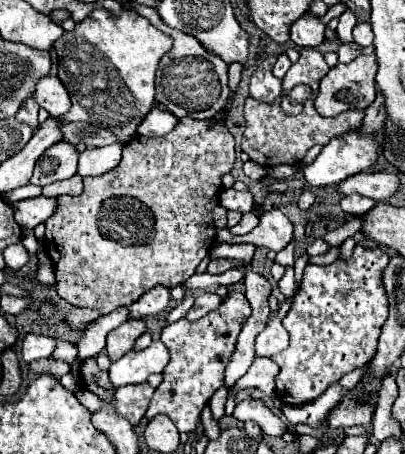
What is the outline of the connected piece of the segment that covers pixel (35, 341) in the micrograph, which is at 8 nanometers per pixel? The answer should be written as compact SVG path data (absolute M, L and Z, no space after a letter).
M27 334L23 340L23 360L29 364L39 358L47 358L47 342L55 342L49 336L39 336L39 334Z

